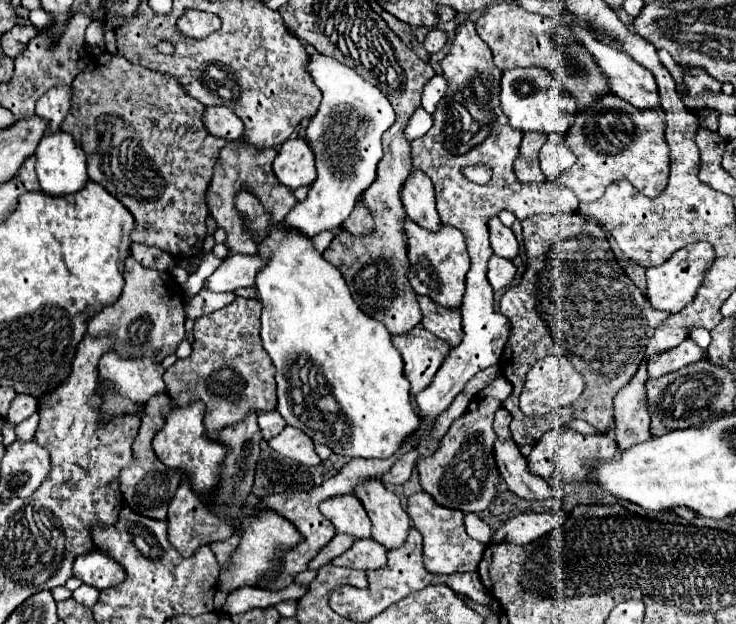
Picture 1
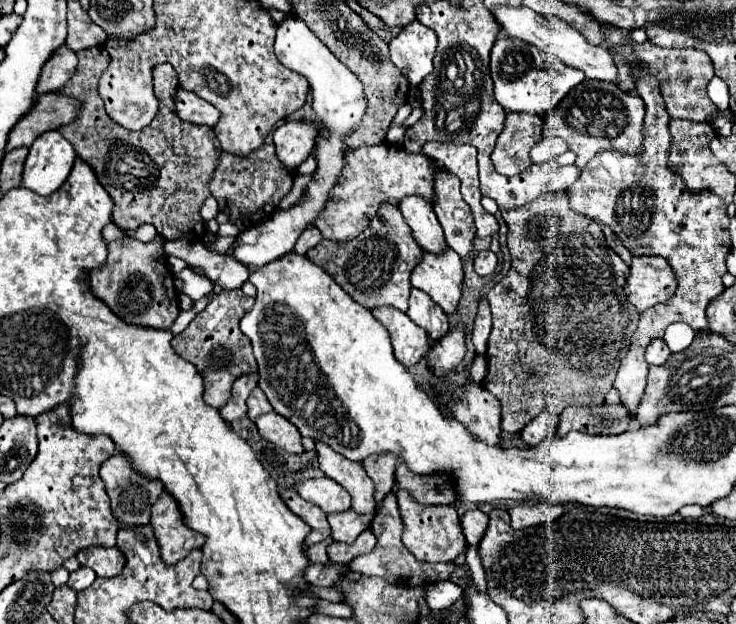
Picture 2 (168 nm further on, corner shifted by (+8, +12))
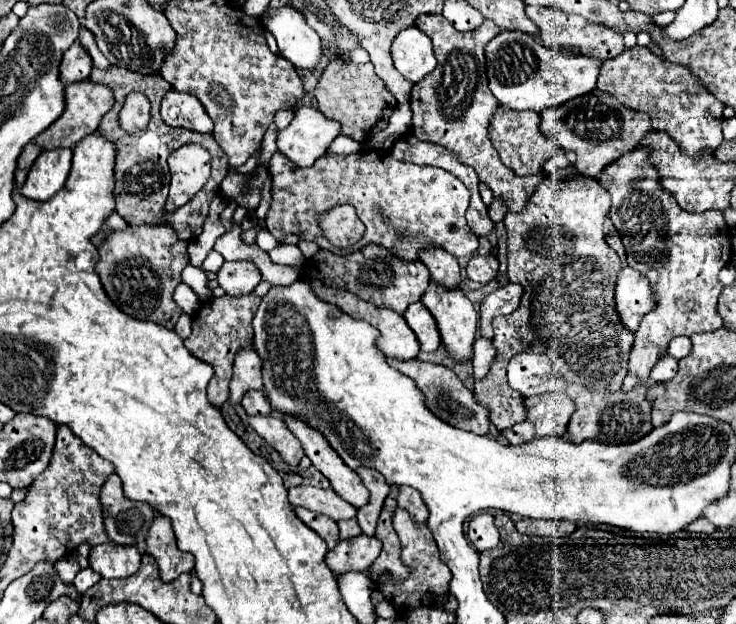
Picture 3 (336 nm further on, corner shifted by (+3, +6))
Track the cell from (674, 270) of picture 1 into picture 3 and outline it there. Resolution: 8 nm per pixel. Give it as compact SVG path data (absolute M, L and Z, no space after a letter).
M621 268L617 286L615 286L615 298L617 298L617 312L621 314L621 320L629 330L639 328L641 318L649 312L649 308L655 306L653 302L653 286L649 278L645 278L635 268Z

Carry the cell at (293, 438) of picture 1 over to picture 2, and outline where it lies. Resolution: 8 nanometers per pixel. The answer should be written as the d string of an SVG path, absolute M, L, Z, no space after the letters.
M276 412L262 414L256 418L256 426L258 426L260 436L270 440L278 448L284 448L286 452L292 452L292 454L304 452L300 432L288 420L284 420L284 416L280 416Z

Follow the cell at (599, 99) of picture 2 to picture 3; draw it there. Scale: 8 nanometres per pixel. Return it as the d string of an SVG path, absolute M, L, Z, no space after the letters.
M593 90L565 102L565 106L555 106L553 110L541 112L541 132L547 138L553 138L563 150L573 150L577 154L577 170L581 170L581 174L595 176L609 162L617 160L617 156L633 150L651 130L651 120L647 114L625 108L627 106L623 106L613 94Z

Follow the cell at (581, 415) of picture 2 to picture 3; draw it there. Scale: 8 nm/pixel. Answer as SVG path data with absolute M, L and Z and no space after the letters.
M569 384L569 394L577 406L573 412L569 426L567 426L567 438L575 444L595 438L605 444L627 444L633 440L643 438L643 434L653 430L653 424L649 420L649 402L645 398L647 386L635 386L631 392L613 392L613 394L601 394L593 390L585 390L583 386Z

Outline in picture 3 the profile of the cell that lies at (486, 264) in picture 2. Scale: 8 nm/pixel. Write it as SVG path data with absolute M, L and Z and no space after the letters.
M473 256L467 264L467 274L471 280L487 284L497 276L499 262L493 256Z

